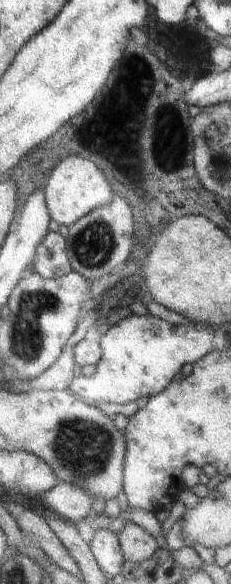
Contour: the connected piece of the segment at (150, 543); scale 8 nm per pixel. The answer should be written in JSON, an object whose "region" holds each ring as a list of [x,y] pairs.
{"region":[[[134,523],[121,531],[119,539],[127,560],[135,563],[153,559],[161,549],[158,541],[146,529]]]}

